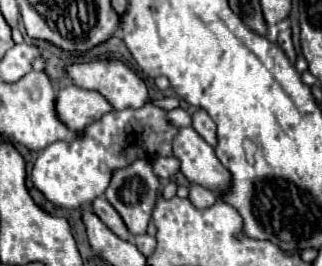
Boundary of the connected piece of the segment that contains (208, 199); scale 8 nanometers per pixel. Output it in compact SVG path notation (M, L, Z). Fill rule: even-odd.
M196 183L190 185L190 195L188 195L188 199L190 199L198 209L208 209L208 207L212 207L212 205L216 203L216 195L214 195L210 189L206 189L206 187L202 187L202 185L196 185Z

